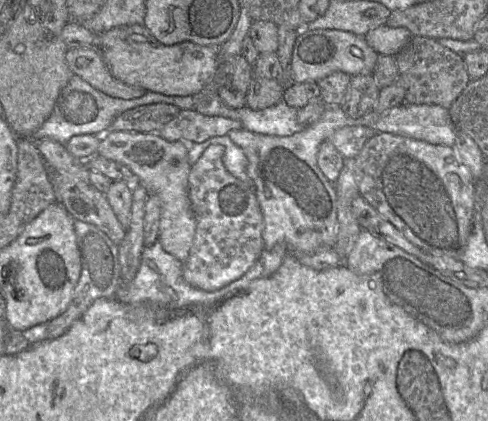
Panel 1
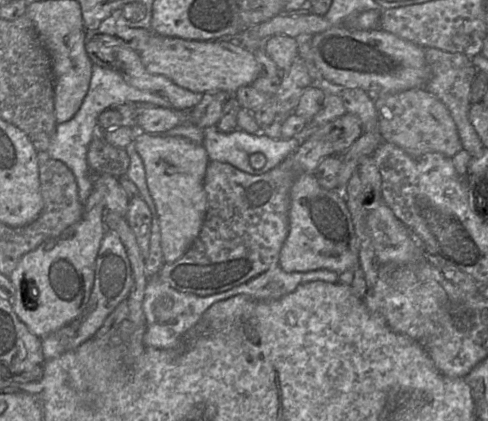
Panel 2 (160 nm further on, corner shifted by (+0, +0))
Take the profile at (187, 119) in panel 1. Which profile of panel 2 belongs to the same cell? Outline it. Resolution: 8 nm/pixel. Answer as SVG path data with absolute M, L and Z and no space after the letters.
M135 102L137 126L151 135L161 135L166 131L189 121L189 111L163 108L147 102Z

